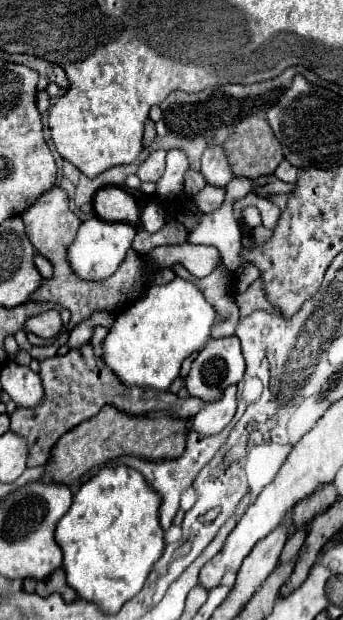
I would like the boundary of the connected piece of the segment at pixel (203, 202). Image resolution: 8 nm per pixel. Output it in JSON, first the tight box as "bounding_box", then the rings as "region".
{"bounding_box":[195,184,227,214],"region":[[[205,184],[205,188],[195,196],[197,208],[199,208],[201,212],[209,214],[209,212],[217,210],[217,208],[223,204],[225,194],[227,194],[227,188],[225,188],[225,190],[219,190],[219,186],[207,186],[207,184]]]}

